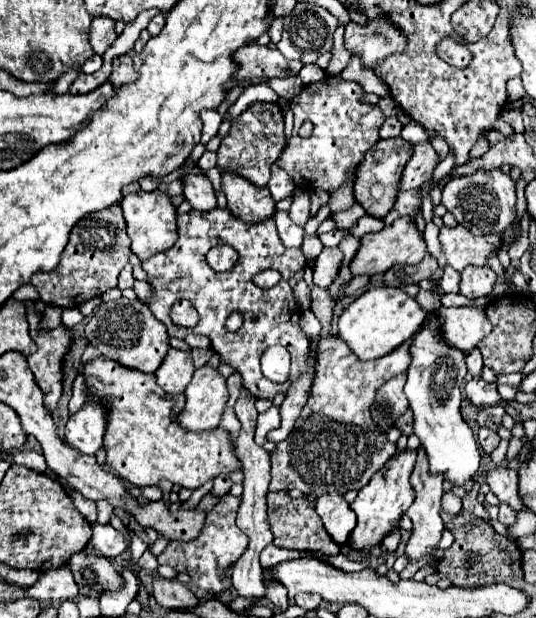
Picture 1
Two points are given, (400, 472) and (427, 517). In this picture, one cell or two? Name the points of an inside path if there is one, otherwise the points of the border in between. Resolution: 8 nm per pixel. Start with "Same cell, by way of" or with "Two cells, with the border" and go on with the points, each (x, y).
Two cells, with the border (405, 516), (406, 511), (414, 503), (415, 499), (415, 491), (410, 483), (410, 479), (416, 464), (417, 451)

